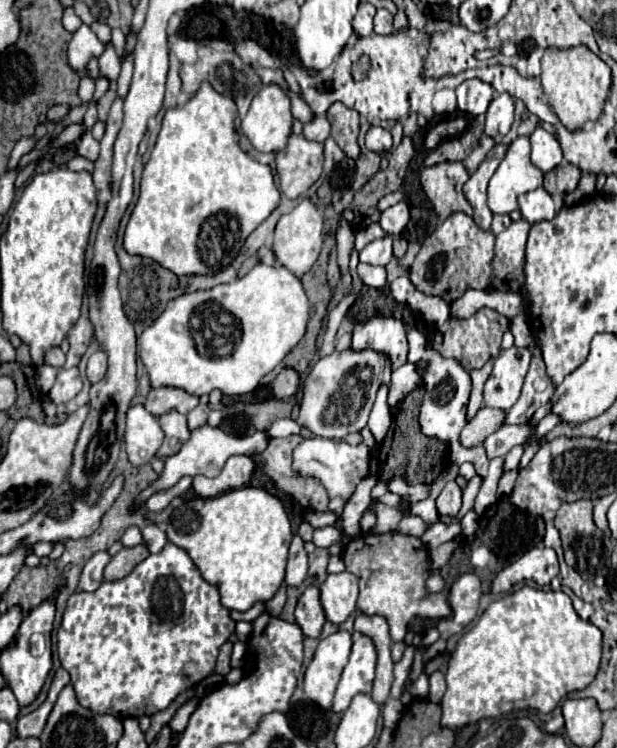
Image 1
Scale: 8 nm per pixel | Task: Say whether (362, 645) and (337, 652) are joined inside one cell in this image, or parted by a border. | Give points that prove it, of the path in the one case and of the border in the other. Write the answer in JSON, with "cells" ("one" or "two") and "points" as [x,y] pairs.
{"cells":"two","points":[[331,710],[331,707],[334,703],[337,685],[339,684],[343,669],[345,668],[345,665],[347,665],[349,655],[351,654],[352,634]]}

